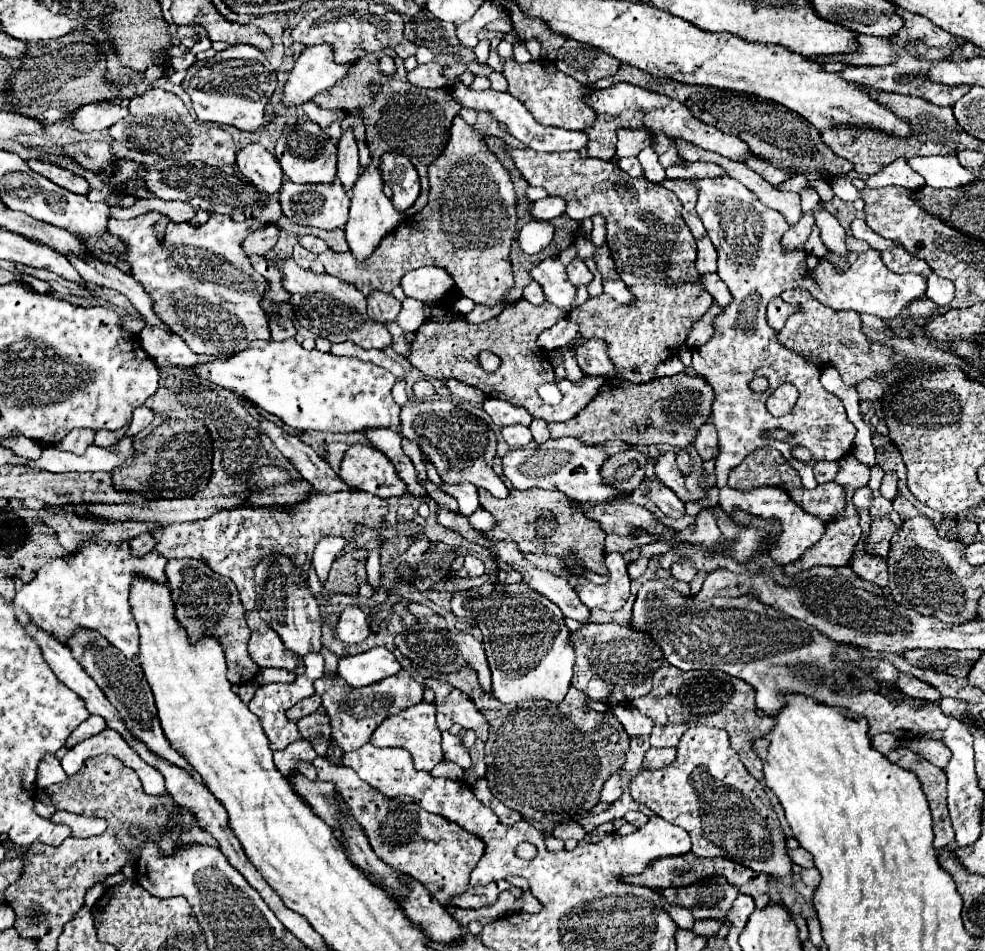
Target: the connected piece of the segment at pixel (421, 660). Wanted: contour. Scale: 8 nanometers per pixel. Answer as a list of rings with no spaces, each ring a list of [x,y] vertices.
[[[416,622],[414,626],[410,626],[408,630],[396,634],[394,638],[394,644],[396,648],[408,658],[412,660],[416,666],[424,666],[424,668],[430,668],[434,672],[440,672],[440,674],[448,674],[452,670],[458,670],[460,666],[468,664],[472,668],[478,670],[478,680],[480,680],[480,686],[490,692],[492,688],[492,680],[490,680],[490,668],[488,668],[488,660],[486,660],[486,652],[484,652],[484,644],[478,642],[472,634],[454,634],[450,630],[442,630],[438,626],[432,626],[432,624],[426,624],[422,628],[420,622]]]

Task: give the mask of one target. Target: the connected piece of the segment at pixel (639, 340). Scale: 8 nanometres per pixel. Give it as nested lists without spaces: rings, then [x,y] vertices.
[[[508,146],[510,156],[516,162],[516,168],[522,172],[524,180],[530,186],[542,186],[550,196],[562,196],[568,202],[566,214],[574,220],[592,218],[596,214],[602,214],[606,218],[606,240],[608,248],[612,252],[612,258],[616,262],[616,272],[620,274],[622,282],[628,284],[628,288],[634,294],[632,304],[624,306],[614,302],[612,298],[588,298],[576,314],[572,314],[574,322],[580,322],[580,334],[584,338],[602,338],[608,342],[610,358],[616,362],[616,374],[618,378],[626,378],[636,384],[644,384],[650,380],[654,368],[674,356],[678,348],[684,344],[692,324],[714,304],[712,294],[700,284],[700,274],[696,270],[696,242],[682,218],[682,202],[678,196],[660,186],[648,182],[644,176],[632,178],[624,174],[614,162],[606,162],[600,158],[582,156],[580,152],[568,152],[568,154],[540,154],[534,150],[516,150]]]

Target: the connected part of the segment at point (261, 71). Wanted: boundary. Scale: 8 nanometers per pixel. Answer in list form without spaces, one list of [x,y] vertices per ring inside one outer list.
[[[234,44],[216,52],[210,60],[196,60],[182,80],[182,88],[190,96],[200,122],[230,124],[248,132],[256,132],[262,126],[264,108],[276,86],[276,70],[270,66],[264,52],[250,44]]]

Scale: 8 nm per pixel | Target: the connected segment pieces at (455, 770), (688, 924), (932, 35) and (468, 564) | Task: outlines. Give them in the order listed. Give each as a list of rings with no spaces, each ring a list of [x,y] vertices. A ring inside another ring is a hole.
[[[442,760],[440,764],[436,764],[436,768],[432,770],[432,776],[444,776],[450,780],[462,780],[464,778],[464,770],[460,770],[456,764]]]
[[[662,898],[662,902],[664,902],[664,910],[668,910],[672,914],[672,920],[678,922],[680,928],[692,928],[694,926],[694,916],[690,912],[690,909],[670,906],[664,898]]]
[[[902,8],[898,10],[898,14],[904,18],[904,28],[896,34],[896,40],[894,40],[898,46],[902,46],[908,40],[922,38],[922,40],[926,40],[926,44],[942,48],[942,46],[950,44],[950,40],[954,38],[952,34],[948,34],[946,30],[940,30],[940,26],[936,26],[934,22],[930,22],[928,18],[920,16],[920,14],[912,14]]]
[[[466,554],[464,558],[463,567],[453,574],[461,578],[480,578],[484,574],[484,562],[480,558],[476,558],[474,554]]]

